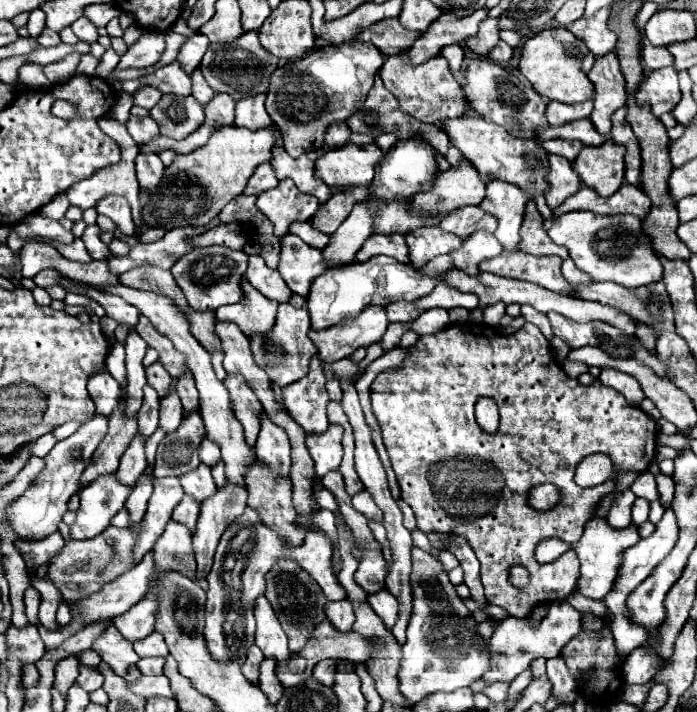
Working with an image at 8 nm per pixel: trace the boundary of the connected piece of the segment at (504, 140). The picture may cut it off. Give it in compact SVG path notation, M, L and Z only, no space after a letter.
M462 115L458 119L446 119L444 131L450 143L454 143L454 147L460 149L462 157L468 159L482 175L492 175L496 179L514 183L530 195L544 191L546 187L544 175L548 171L548 159L546 159L548 153L540 149L534 139L518 139L496 123L490 123L482 117L468 117L468 115Z

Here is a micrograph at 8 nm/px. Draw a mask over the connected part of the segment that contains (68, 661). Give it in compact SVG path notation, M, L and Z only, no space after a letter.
M68 655L62 661L56 663L56 679L54 679L54 687L66 695L66 691L70 689L70 685L76 681L78 677L78 667L80 667L80 659L78 655Z

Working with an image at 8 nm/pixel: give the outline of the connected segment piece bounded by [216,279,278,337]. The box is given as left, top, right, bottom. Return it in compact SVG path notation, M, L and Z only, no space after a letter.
M246 279L240 281L244 297L236 305L218 307L216 319L218 321L232 321L236 323L244 335L266 335L272 329L272 323L276 319L276 301L266 299L260 295Z

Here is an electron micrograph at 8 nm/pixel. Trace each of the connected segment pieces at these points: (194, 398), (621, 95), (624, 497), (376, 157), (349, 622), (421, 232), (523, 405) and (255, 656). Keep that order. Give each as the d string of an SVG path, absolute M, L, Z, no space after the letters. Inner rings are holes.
M184 375L184 379L178 379L178 395L182 399L182 405L184 405L184 419L196 411L198 407L198 391L194 387L194 379L192 375Z
M616 53L598 57L588 73L588 79L594 83L594 111L590 113L590 121L600 135L608 135L612 127L612 113L628 101L626 81L620 73Z
M624 491L610 507L610 513L606 517L608 525L612 529L626 529L630 525L630 511L636 495L632 491Z
M348 143L338 149L330 149L316 161L316 175L334 189L348 189L356 185L372 183L374 167L382 159L382 151L370 145Z
M344 599L344 601L330 601L326 615L328 615L328 619L332 621L332 625L338 631L350 631L354 621L356 621L352 603L348 599Z
M420 227L416 231L410 231L404 235L406 245L410 249L410 265L422 267L430 259L450 253L456 247L460 247L462 239L442 231L440 227Z
M456 323L440 333L420 337L410 351L412 355L402 367L382 371L374 379L370 393L372 409L380 423L384 445L402 491L400 497L412 507L418 529L426 535L464 533L470 539L472 549L476 551L476 557L480 561L480 577L488 603L504 607L514 617L530 615L540 601L552 603L568 599L574 593L576 579L580 575L578 555L570 549L556 561L542 567L534 559L534 549L540 541L552 537L566 543L576 543L582 537L586 521L594 515L596 503L614 489L612 481L606 481L594 489L578 487L574 483L574 467L586 455L606 453L612 457L614 467L620 471L648 469L656 455L656 421L652 421L652 417L642 413L638 407L630 405L618 391L604 387L600 381L594 381L586 387L576 379L570 379L556 363L550 341L544 339L540 329L532 323L524 323L522 329L508 337L500 335L484 323ZM478 395L494 395L500 407L500 429L496 435L486 435L476 425L474 403ZM456 455L476 455L476 459L488 459L488 463L492 463L492 467L496 467L496 471L504 475L504 487L500 487L500 499L496 499L496 507L492 507L488 515L476 515L476 519L468 519L468 523L460 523L460 519L452 519L448 511L440 511L440 507L436 507L436 495L432 495L432 487L428 487L428 467L436 467L436 463L444 463L444 459L456 459ZM540 483L554 483L556 487L560 487L562 499L550 511L536 511L528 503L528 491ZM510 565L528 567L530 583L526 589L516 589L510 585Z
M252 645L248 649L248 655L246 655L246 661L242 665L242 673L248 681L252 683L258 683L258 675L260 675L260 663L264 661L264 655L260 655L260 649L256 645Z

